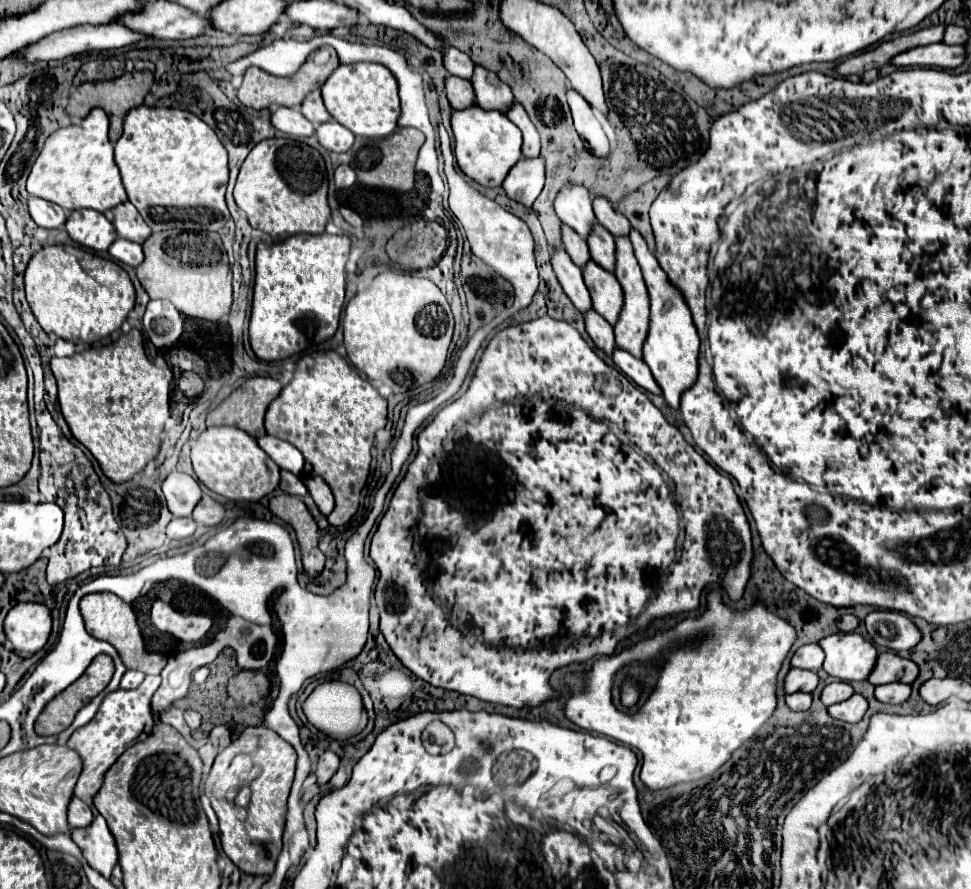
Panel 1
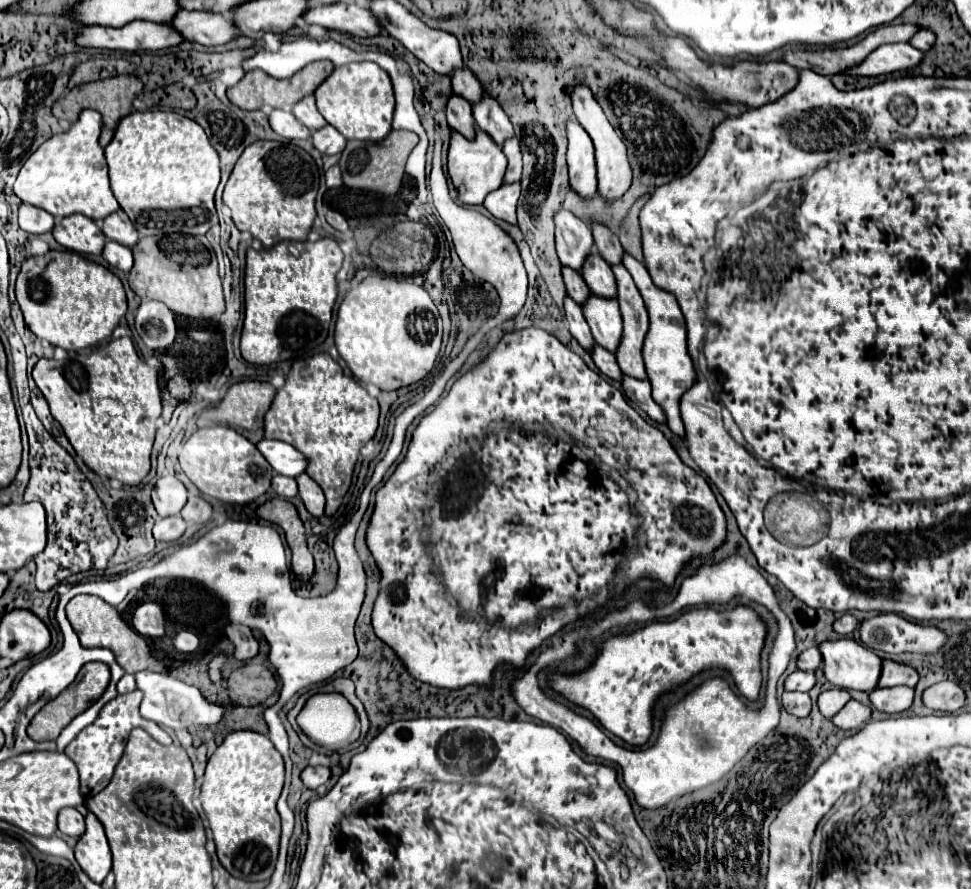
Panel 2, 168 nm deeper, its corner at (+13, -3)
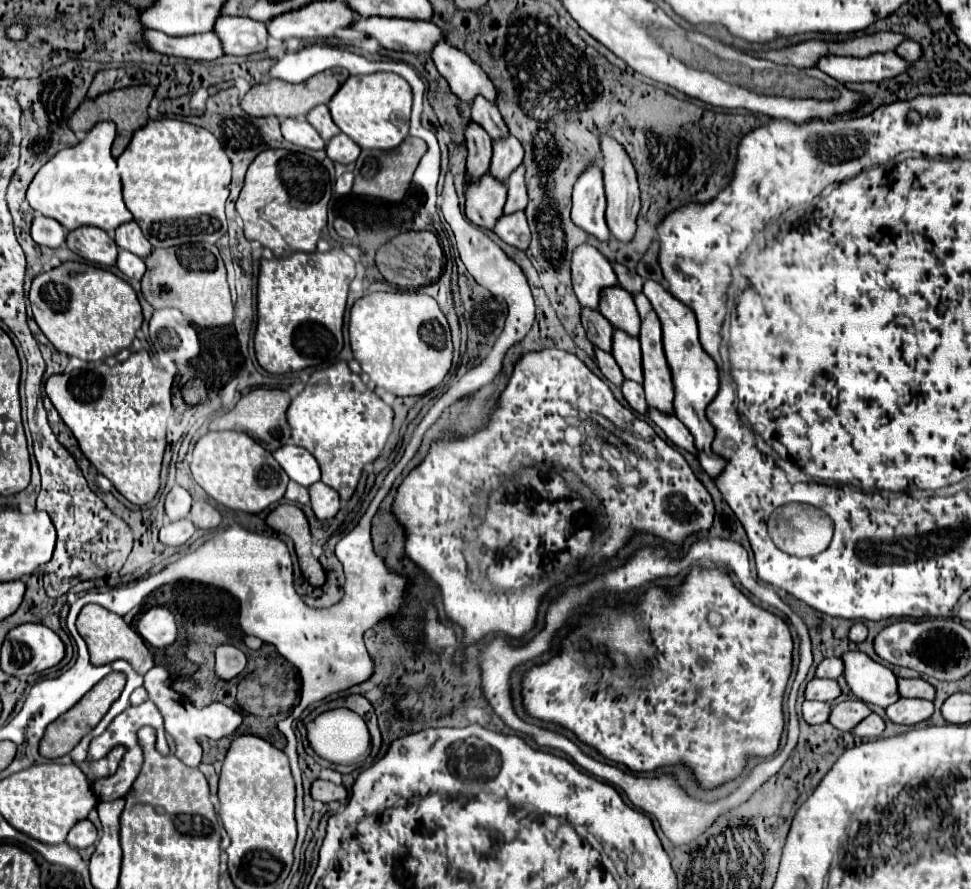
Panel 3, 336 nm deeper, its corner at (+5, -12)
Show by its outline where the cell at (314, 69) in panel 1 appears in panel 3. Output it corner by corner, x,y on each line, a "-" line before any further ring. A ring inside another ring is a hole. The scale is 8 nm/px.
324,70
322,74
312,76
310,80
302,84
290,84
282,80
270,80
256,84
248,90
248,94
242,98
242,108
250,116
282,116
282,118
300,118
306,116
314,106
318,104
328,104
330,98
336,94
340,88
340,74
334,70

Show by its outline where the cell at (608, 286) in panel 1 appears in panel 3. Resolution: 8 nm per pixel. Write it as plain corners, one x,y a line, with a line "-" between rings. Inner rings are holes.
620,330
614,332
614,346
612,346
612,356
622,368
622,374
626,380
634,380
638,384
644,382
644,372
642,372
642,360
640,360
640,342
638,338
632,338

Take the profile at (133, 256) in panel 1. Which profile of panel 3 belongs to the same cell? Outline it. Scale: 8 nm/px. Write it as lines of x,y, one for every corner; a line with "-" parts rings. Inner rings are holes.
120,250
116,266
118,266
120,272
124,272
128,278
136,278
136,280
140,280
140,278
144,276
144,272
146,272
144,260
142,260
140,256
128,252
128,250

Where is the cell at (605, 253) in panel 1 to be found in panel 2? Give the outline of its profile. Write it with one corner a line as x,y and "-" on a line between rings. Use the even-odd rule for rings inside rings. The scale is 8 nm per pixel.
600,253
588,257
588,263
582,267
582,277
588,283
590,291
600,297
616,297
616,279
608,263
604,263

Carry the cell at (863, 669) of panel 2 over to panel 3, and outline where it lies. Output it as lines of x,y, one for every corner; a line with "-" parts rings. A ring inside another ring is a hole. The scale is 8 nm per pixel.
848,652
842,658
846,664
846,682
862,702
888,708
900,698
892,670
874,662
864,652

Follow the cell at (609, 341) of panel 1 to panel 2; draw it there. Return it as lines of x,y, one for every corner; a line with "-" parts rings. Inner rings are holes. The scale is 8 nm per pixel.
594,345
590,355
592,355
592,361
596,363
596,367
600,369
600,373
604,373
606,377
610,377
614,381
622,379
622,371
620,371
620,367
616,363
616,357
610,351
604,351
604,347

